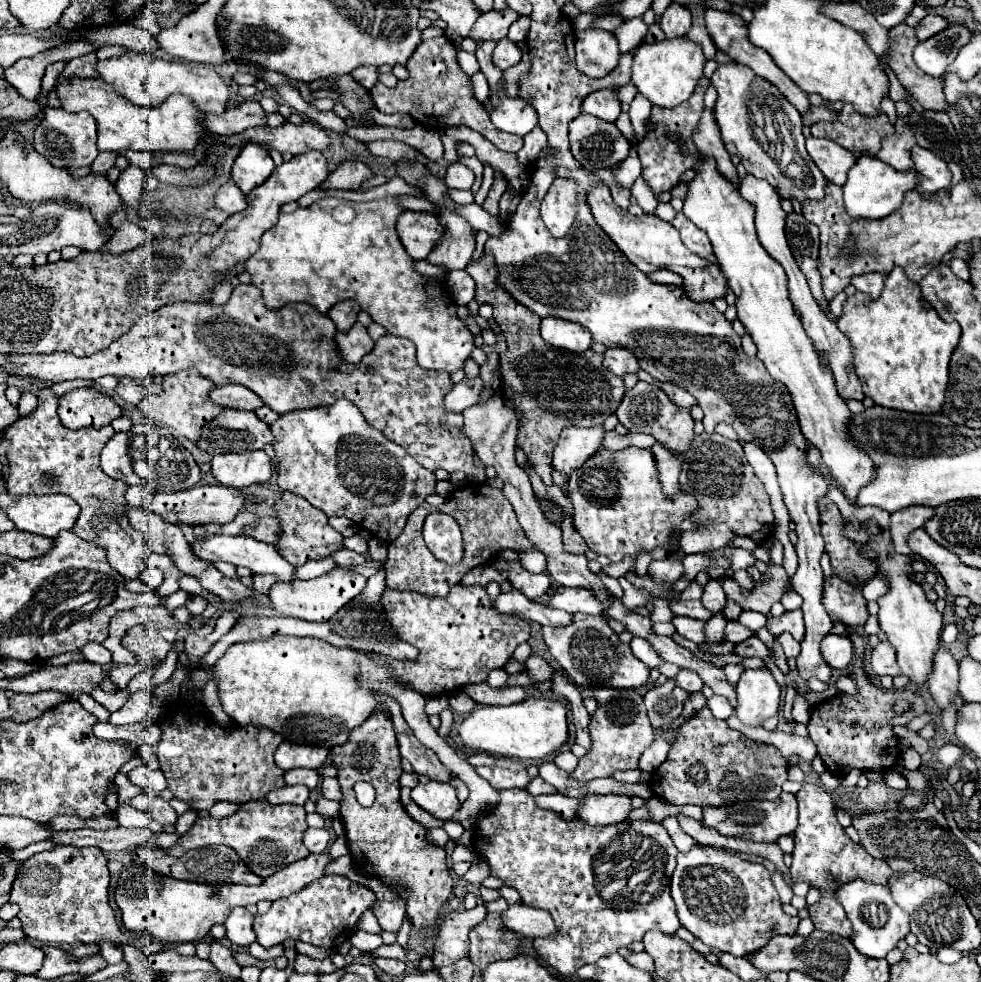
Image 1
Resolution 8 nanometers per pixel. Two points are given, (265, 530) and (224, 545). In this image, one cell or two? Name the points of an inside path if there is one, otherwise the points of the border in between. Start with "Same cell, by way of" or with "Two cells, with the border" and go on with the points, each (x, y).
Two cells, with the border (246, 533), (249, 536), (252, 536), (253, 538), (260, 540), (261, 542), (271, 544), (272, 547), (277, 547)

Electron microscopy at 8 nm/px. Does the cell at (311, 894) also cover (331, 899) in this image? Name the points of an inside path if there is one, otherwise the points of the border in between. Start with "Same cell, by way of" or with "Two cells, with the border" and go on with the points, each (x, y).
Same cell, by way of (329, 898)

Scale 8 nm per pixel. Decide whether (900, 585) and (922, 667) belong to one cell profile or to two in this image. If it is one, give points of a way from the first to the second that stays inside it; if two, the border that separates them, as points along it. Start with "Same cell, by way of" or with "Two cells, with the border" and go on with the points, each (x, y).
Same cell, by way of (912, 628)

